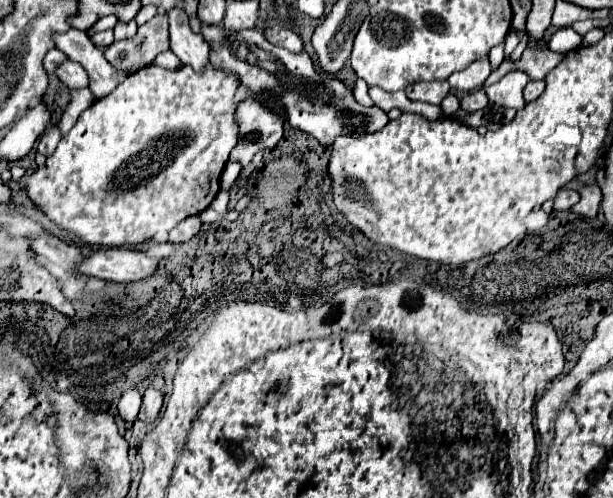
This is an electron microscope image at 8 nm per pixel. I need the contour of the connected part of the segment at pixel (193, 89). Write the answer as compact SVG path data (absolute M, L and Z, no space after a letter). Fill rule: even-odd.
M211 63L205 65L203 73L197 73L195 69L189 69L189 65L181 65L179 69L163 69L163 67L157 67L157 65L147 65L147 67L139 69L137 73L127 75L125 81L119 83L115 91L97 99L89 109L85 109L79 115L73 129L59 141L53 155L47 157L45 167L39 167L37 171L33 171L27 177L27 183L25 183L27 197L33 201L33 205L39 207L39 211L43 215L49 217L51 223L55 223L59 229L65 229L65 231L73 233L77 239L81 239L87 245L131 247L131 245L137 245L137 243L143 243L143 241L151 239L159 231L171 231L183 219L187 219L191 215L199 215L201 211L205 211L209 207L209 203L215 199L215 195L219 193L221 171L223 171L223 167L229 159L231 149L237 143L237 129L239 129L237 123L235 123L235 109L237 109L235 91L237 91L237 87L239 87L239 81L237 81L237 77L233 77L233 73L225 73L223 69L213 67Z

